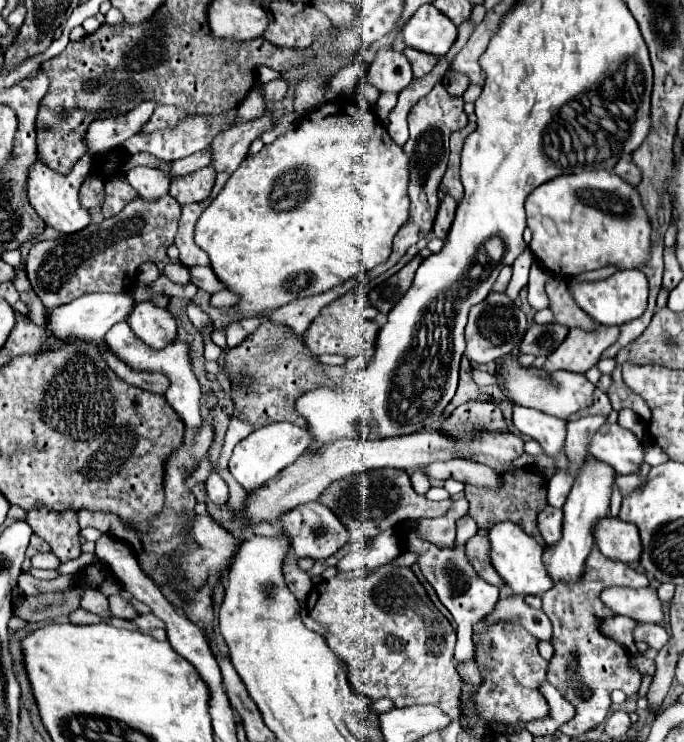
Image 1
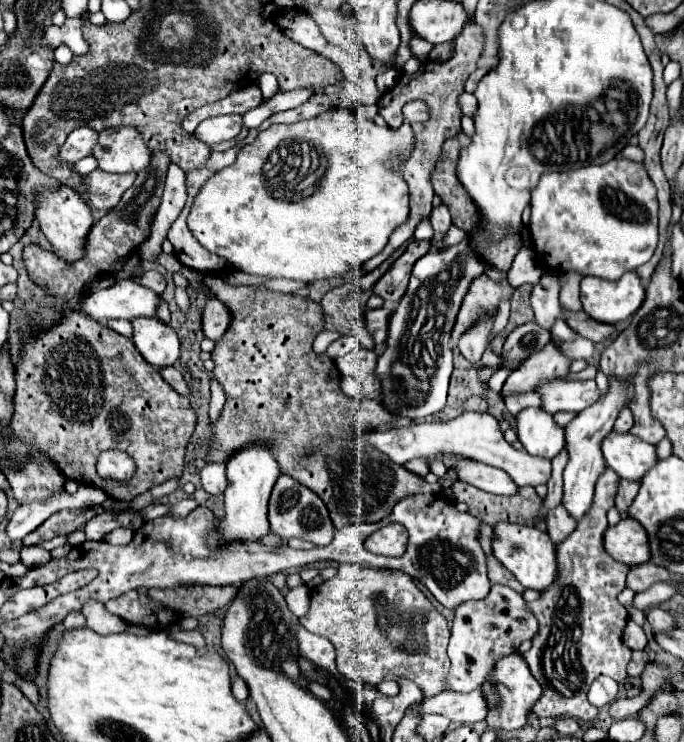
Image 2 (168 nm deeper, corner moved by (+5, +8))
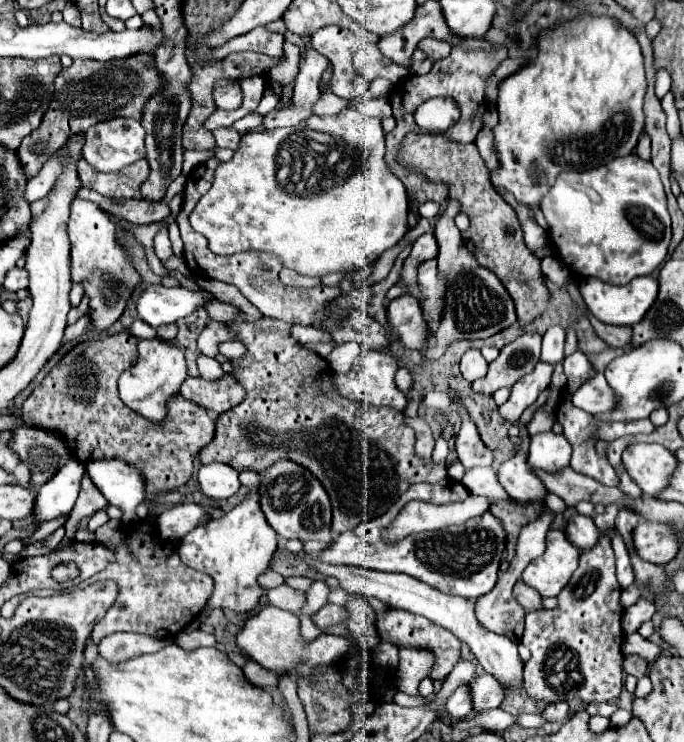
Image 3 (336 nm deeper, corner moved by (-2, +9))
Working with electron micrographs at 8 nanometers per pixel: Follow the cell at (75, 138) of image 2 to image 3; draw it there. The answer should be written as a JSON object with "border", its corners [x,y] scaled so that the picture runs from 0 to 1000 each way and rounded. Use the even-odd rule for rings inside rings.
{"border":[[[77,209],[77,212],[72,212],[72,217],[63,222],[60,233],[39,247],[37,260],[34,260],[37,271],[39,271],[39,274],[48,274],[48,271],[54,271],[54,268],[63,268],[63,265],[72,260],[77,244],[80,244],[80,239],[83,239],[83,233],[89,233],[89,220],[86,220],[86,212]]]}

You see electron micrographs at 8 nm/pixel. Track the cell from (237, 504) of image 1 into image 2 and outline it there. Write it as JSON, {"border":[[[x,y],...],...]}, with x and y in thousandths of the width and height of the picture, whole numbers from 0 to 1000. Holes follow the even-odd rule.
{"border":[[[310,512],[310,539],[307,539],[307,566],[319,566],[319,558],[325,555],[325,547],[327,547],[327,526],[322,523],[322,518],[316,512]]]}

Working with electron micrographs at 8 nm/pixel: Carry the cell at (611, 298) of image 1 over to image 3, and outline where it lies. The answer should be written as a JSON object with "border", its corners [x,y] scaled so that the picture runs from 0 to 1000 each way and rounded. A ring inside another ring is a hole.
{"border":[[[952,371],[928,373],[923,381],[911,387],[902,387],[902,384],[893,384],[893,381],[867,376],[867,373],[849,379],[849,398],[852,398],[852,406],[861,422],[867,422],[879,435],[890,435],[890,438],[928,438],[931,433],[943,427],[946,416],[961,403],[961,395],[963,395],[963,381]]]}

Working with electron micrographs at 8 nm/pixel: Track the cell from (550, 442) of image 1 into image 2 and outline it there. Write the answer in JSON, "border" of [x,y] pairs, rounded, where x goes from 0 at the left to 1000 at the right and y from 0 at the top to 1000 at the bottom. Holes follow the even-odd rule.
{"border":[[[766,550],[754,561],[757,593],[778,615],[807,620],[825,604],[825,577],[792,550]]]}

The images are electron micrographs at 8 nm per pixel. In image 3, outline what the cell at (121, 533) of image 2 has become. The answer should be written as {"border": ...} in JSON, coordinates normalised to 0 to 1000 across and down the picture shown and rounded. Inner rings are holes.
{"border":[[[133,621],[127,637],[154,673],[180,686],[183,708],[200,699],[197,683],[212,675],[212,643],[194,627],[183,621]]]}

